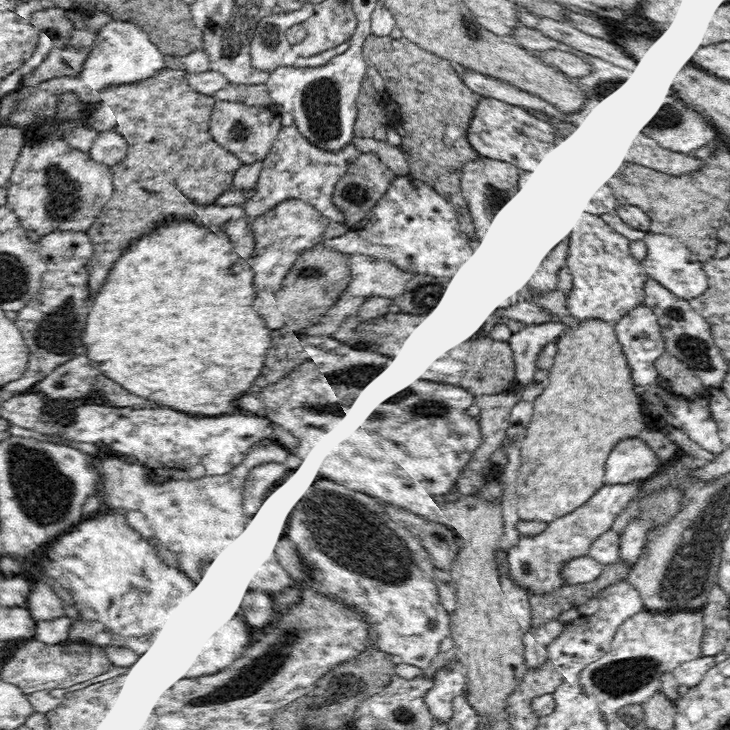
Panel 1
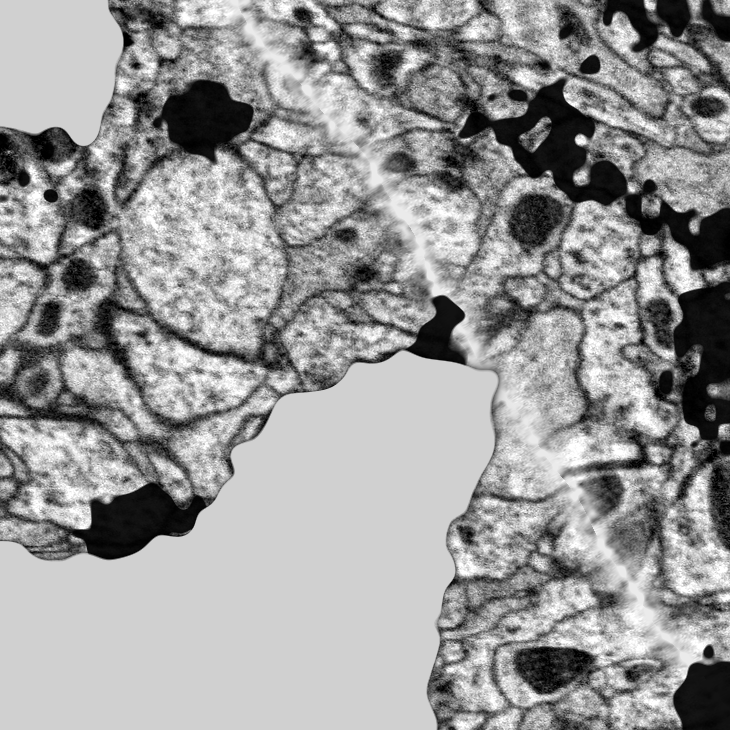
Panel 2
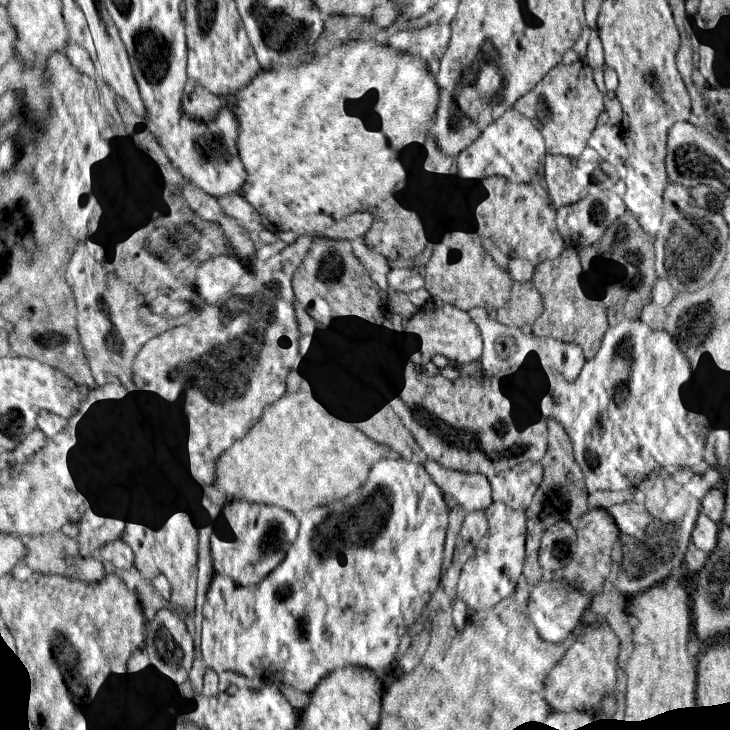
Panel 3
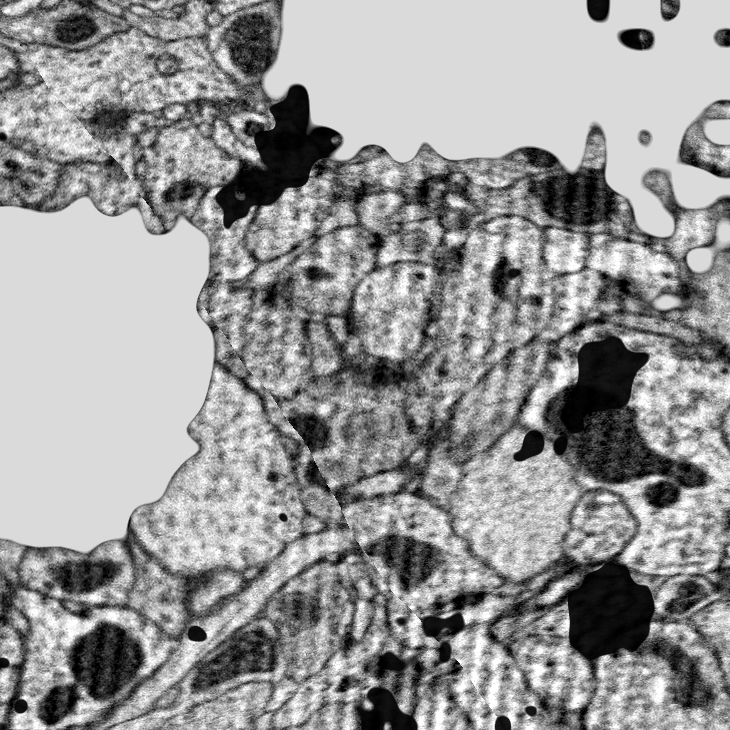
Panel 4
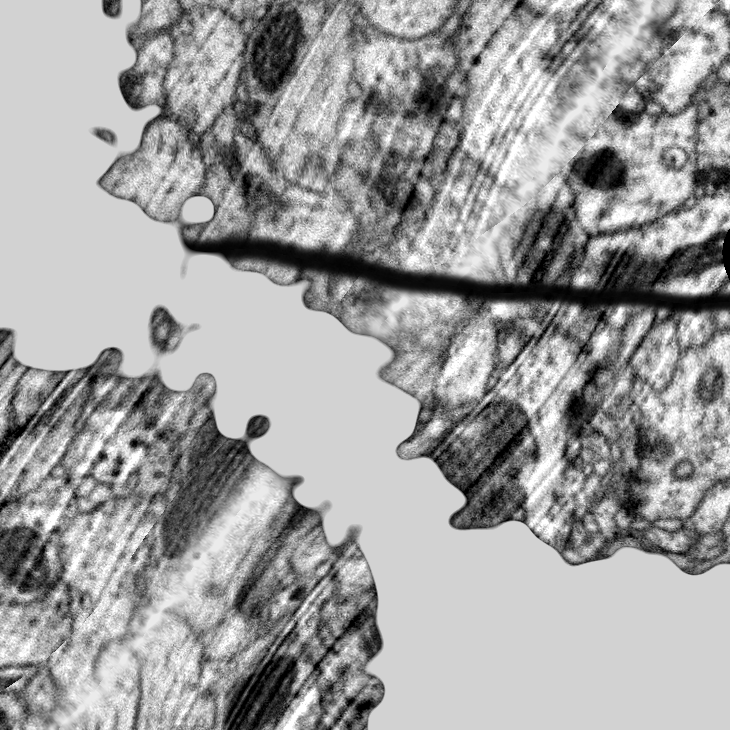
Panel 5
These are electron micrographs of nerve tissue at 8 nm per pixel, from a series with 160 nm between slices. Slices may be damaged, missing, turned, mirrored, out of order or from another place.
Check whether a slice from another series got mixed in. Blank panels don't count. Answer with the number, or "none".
5

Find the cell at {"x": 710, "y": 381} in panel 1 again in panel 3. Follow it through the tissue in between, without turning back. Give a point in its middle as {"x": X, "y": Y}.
{"x": 490, "y": 575}

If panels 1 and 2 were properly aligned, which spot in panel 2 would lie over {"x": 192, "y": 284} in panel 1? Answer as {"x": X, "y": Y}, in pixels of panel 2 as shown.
{"x": 230, "y": 180}

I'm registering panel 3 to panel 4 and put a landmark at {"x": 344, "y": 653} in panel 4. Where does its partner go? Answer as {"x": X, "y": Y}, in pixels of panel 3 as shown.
{"x": 138, "y": 293}

